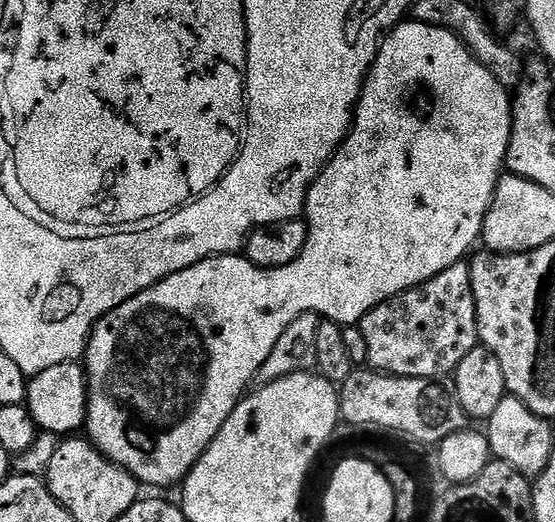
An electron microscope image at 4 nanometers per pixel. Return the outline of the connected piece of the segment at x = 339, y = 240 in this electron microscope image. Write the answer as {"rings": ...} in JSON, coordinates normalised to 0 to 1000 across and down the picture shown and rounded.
{"rings":[[[726,42],[715,54],[695,63],[681,86],[681,109],[659,144],[652,178],[645,182],[645,203],[638,211],[638,236],[623,257],[614,284],[595,301],[587,324],[568,345],[551,375],[548,400],[555,423],[551,469],[548,479],[519,510],[503,513],[463,513],[436,487],[413,490],[378,490],[371,498],[353,502],[353,510],[339,510],[339,517],[324,517],[299,531],[267,556],[231,571],[209,594],[187,602],[169,619],[162,649],[155,655],[151,676],[151,707],[155,713],[155,808],[153,833],[164,851],[184,872],[195,875],[204,889],[222,897],[231,908],[249,918],[250,929],[272,927],[277,935],[306,935],[326,929],[335,910],[360,885],[368,862],[396,831],[396,816],[411,808],[418,785],[445,757],[447,745],[459,734],[468,701],[483,693],[483,678],[497,670],[497,655],[512,648],[512,632],[557,598],[575,609],[602,615],[618,625],[643,623],[677,586],[706,573],[714,563],[733,559],[739,552],[757,548],[786,525],[807,517],[807,510],[827,504],[832,490],[856,466],[863,466],[868,450],[868,427],[883,400],[899,337],[906,335],[912,310],[912,289],[919,270],[919,224],[923,220],[923,184],[912,167],[888,146],[840,92],[838,84],[798,54]]]}

